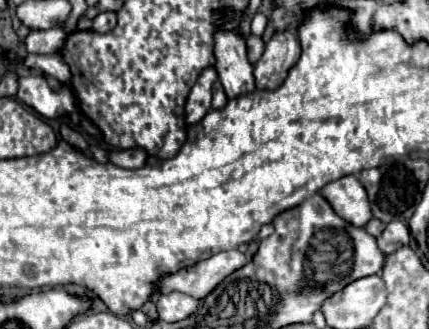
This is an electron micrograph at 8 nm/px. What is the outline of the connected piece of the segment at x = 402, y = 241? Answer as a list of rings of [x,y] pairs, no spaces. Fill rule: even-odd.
[[[389,222],[387,228],[383,230],[383,234],[377,238],[379,242],[379,248],[383,254],[391,254],[393,250],[397,250],[399,246],[405,246],[409,244],[411,240],[411,234],[409,234],[409,228],[403,224],[403,222]]]

